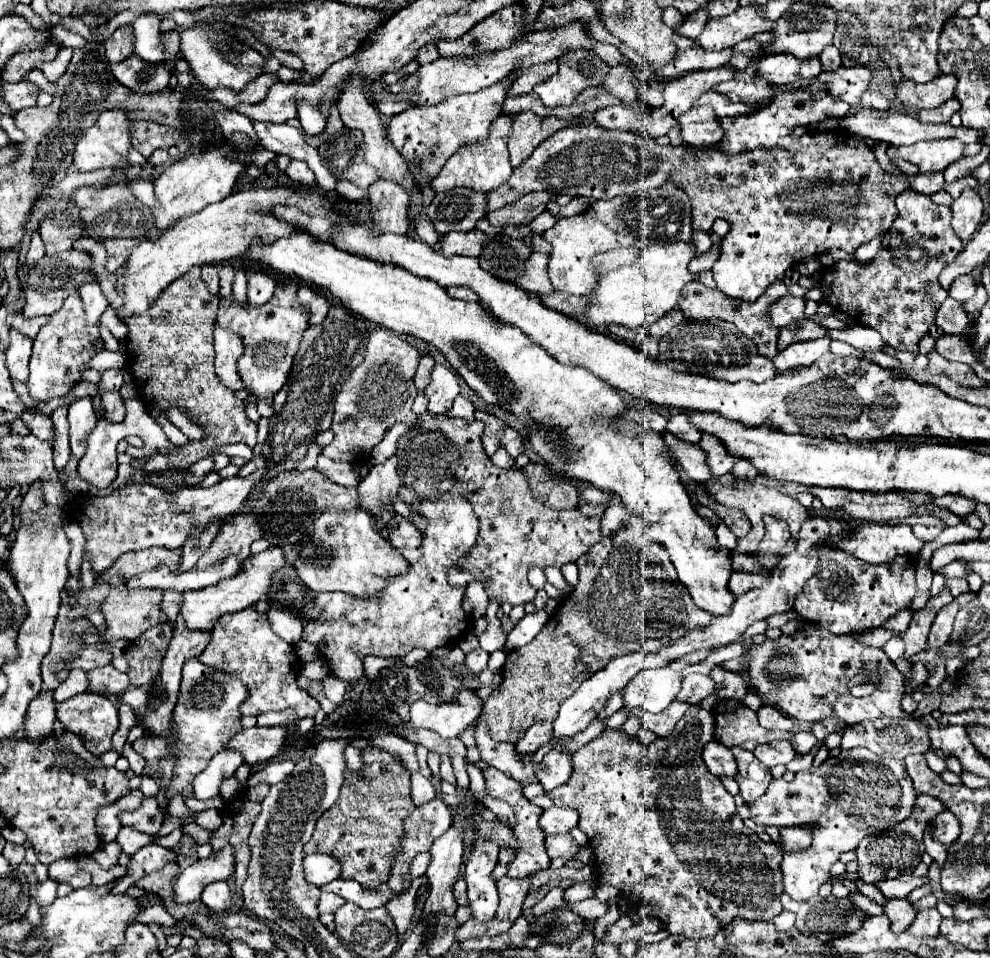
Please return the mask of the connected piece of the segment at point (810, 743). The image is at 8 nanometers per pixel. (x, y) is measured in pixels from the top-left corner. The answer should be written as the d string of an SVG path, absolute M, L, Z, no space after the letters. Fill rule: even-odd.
M797 733L793 739L791 739L791 745L795 747L797 753L809 753L817 747L819 739L813 735L813 733Z

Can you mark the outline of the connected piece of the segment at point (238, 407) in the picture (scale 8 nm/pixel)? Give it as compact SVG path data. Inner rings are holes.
M191 267L185 275L175 279L165 291L161 291L161 297L145 315L129 319L125 323L129 327L127 335L127 357L129 359L129 369L135 375L135 385L141 389L141 393L149 397L149 407L153 407L153 399L159 399L163 405L175 405L175 407L189 407L191 411L200 417L205 413L205 429L209 437L205 437L196 442L190 440L182 447L175 447L173 455L167 455L167 459L173 463L173 469L183 471L188 469L197 461L209 457L217 445L229 445L229 443L247 443L255 445L257 443L257 423L249 421L245 415L245 405L235 393L227 389L219 381L213 359L215 359L215 349L213 349L213 327L216 321L219 297L207 291L203 279L201 279L201 267Z

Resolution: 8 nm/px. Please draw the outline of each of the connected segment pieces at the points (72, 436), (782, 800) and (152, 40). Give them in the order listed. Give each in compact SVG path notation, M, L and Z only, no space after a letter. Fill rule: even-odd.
M83 397L69 405L69 441L71 441L71 457L81 459L87 449L87 437L97 423L95 411L91 407L91 399Z
M833 757L825 759L813 771L797 773L791 783L783 779L771 781L769 789L751 803L751 819L755 823L777 823L779 827L815 827L813 845L805 851L785 853L781 861L785 893L795 901L807 901L829 879L829 867L839 861L841 853L855 849L867 835L875 835L909 817L913 803L915 791L903 761L885 767L879 763L845 763Z
M149 13L135 19L133 27L133 53L145 63L161 63L165 59L163 45L161 45L161 31L159 31L159 17Z

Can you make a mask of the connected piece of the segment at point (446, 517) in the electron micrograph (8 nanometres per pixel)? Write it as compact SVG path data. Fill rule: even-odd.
M443 493L443 495L441 495L439 499L435 499L435 501L429 501L429 499L417 499L417 501L413 501L409 507L411 507L415 513L419 513L419 515L427 521L427 527L425 527L425 531L423 531L423 535L421 535L423 541L421 541L421 547L419 547L421 553L423 553L421 559L419 559L417 563L411 563L407 573L387 577L385 589L379 591L377 597L357 599L357 597L351 597L351 595L338 591L317 595L317 605L323 609L323 611L321 611L321 619L319 619L317 623L307 623L305 629L303 629L303 639L319 647L323 659L325 659L325 661L329 663L329 667L331 667L331 673L333 673L335 677L343 679L343 681L353 683L353 681L359 681L359 679L361 679L361 655L377 655L377 657L387 657L387 659L389 659L389 657L401 657L401 655L405 655L407 651L411 651L413 647L423 647L423 649L427 649L427 651L435 651L435 649L439 649L439 647L445 647L445 645L449 645L449 643L457 643L457 641L465 639L465 637L469 635L469 631L473 629L473 619L463 611L463 595L465 595L465 589L463 589L463 587L453 587L453 585L449 585L449 581L447 581L447 573L451 571L451 567L455 567L455 565L457 565L457 563L471 551L471 547L473 547L475 541L477 541L479 521L477 521L477 517L473 515L473 507L471 507L471 503L467 503L461 495L455 495L455 493Z

